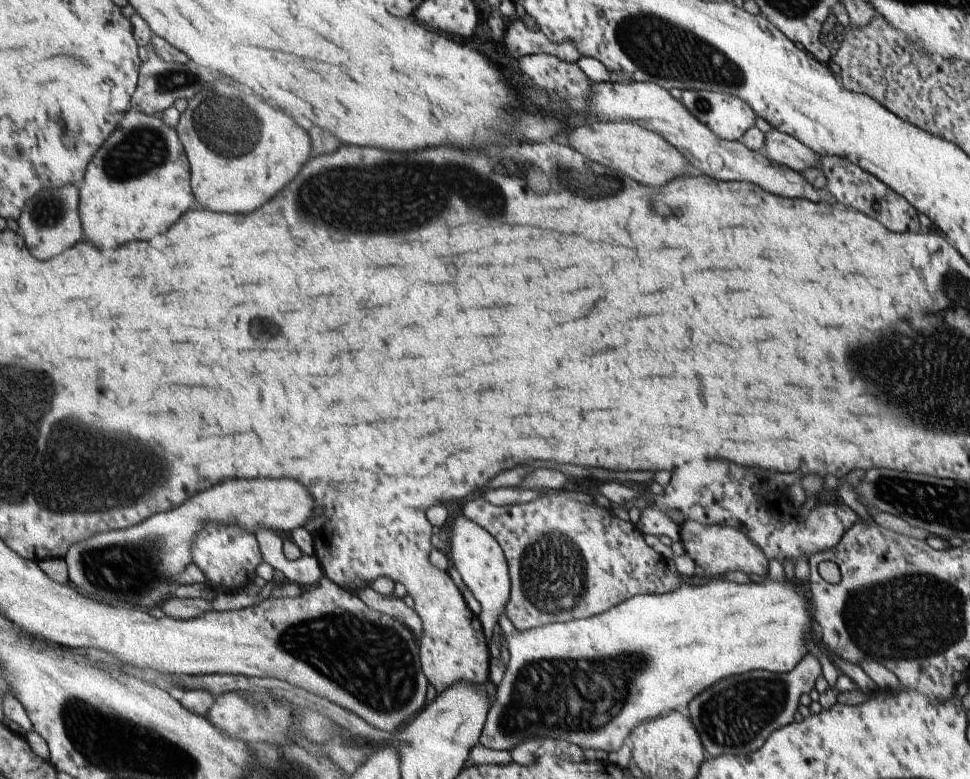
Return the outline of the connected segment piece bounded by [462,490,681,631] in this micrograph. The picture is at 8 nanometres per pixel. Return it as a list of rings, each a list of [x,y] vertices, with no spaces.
[[[547,490],[527,503],[506,506],[493,505],[480,492],[475,500],[463,505],[462,514],[491,531],[503,547],[511,577],[511,596],[505,613],[517,631],[587,619],[606,613],[636,595],[661,595],[679,587],[681,580],[676,578],[676,574],[670,574],[666,560],[644,542],[633,524],[612,516],[609,509],[584,504],[562,496],[561,492]]]

